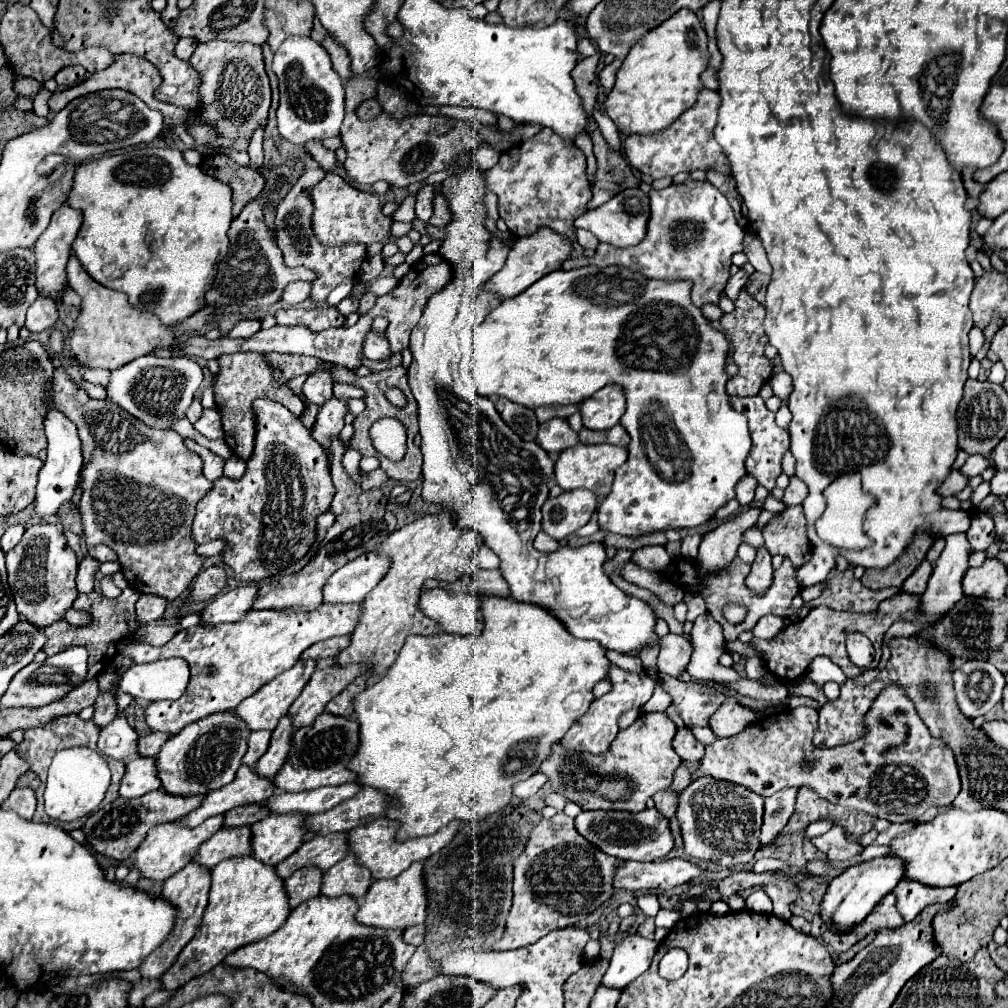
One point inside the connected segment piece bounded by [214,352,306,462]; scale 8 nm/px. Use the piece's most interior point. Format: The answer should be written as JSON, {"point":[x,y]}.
{"point":[244,377]}

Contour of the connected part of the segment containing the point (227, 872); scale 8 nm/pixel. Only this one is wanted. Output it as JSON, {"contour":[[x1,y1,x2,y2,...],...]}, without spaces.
{"contour":[[252,856,224,860,210,870,210,876,210,898,202,924,198,926,196,936,180,950,176,962,158,978,160,990,178,990,188,980,206,974,216,964,222,964,230,952,276,932,290,914,288,904,284,904,284,892,280,892,282,880,272,866,260,864]]}

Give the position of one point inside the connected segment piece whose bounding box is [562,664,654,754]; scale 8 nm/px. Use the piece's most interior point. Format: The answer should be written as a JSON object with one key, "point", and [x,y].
{"point":[594,732]}

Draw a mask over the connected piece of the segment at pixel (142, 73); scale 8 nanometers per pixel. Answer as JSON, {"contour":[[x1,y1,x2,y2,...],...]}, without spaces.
{"contour":[[120,54,116,56,116,64,112,64,112,68,92,74,78,86,72,86,62,92,54,92,48,100,50,114,60,112,68,102,72,102,78,96,86,96,86,94,106,90,106,88,128,90,136,94,140,100,144,100,150,108,150,76,152,76,152,70,146,58,132,56,132,54]]}

